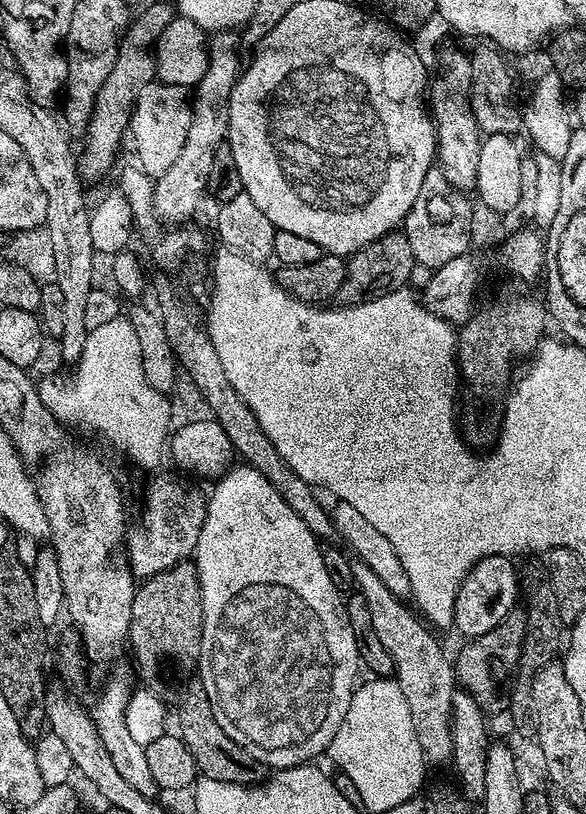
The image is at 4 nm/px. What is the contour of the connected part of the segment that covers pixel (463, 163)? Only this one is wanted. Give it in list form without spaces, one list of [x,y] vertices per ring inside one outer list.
[[[452,42],[436,53],[435,79],[430,89],[430,119],[436,130],[436,158],[446,182],[461,190],[475,189],[478,178],[478,154],[482,133],[472,113],[472,66],[474,60],[459,52]]]

